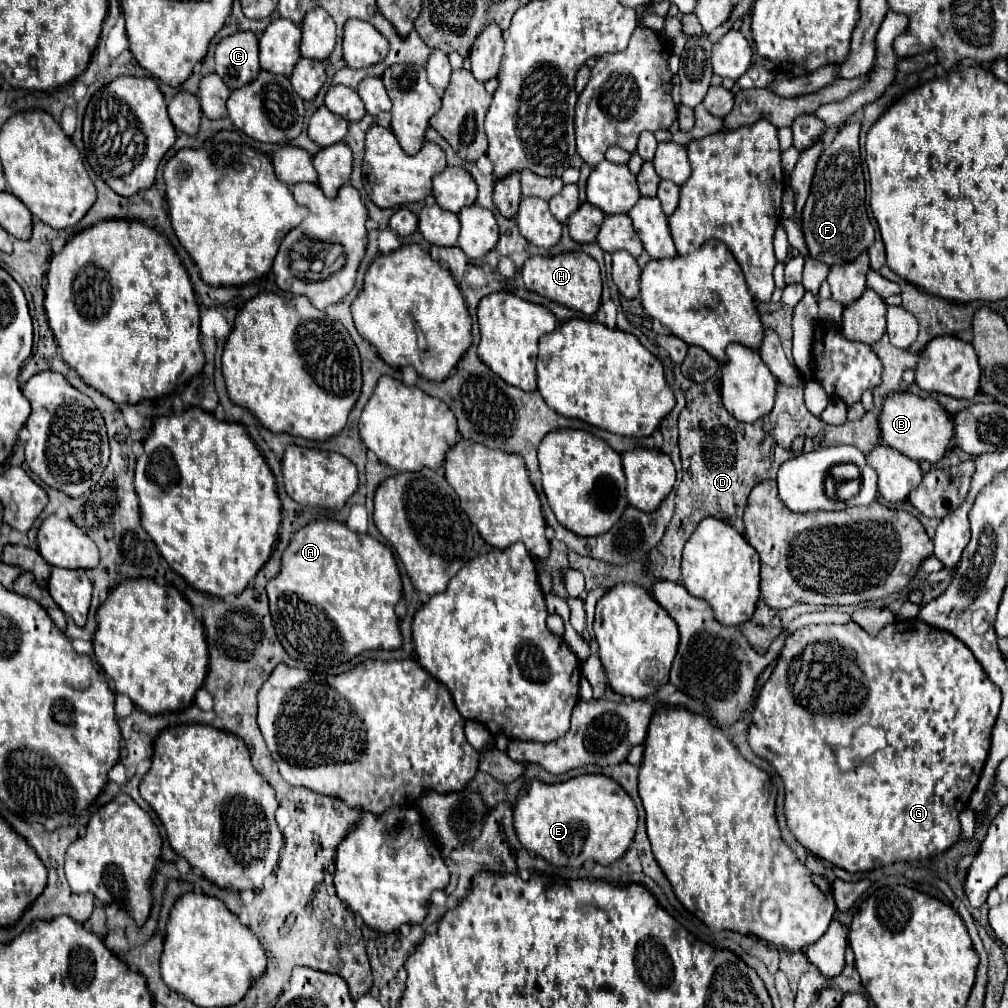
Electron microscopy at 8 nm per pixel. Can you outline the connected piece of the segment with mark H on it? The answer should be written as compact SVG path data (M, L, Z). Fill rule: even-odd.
M567 252L559 256L547 256L547 258L531 256L521 270L521 278L527 290L537 292L539 296L545 296L553 302L559 302L587 316L595 314L601 306L601 274L599 274L597 262L589 254Z

